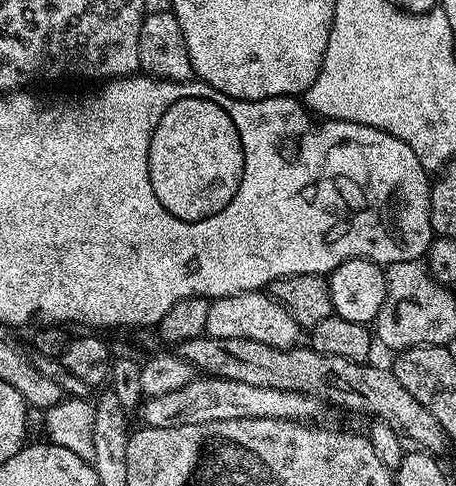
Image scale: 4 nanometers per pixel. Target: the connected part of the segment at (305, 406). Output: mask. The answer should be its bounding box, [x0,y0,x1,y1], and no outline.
[140,377,323,429]

